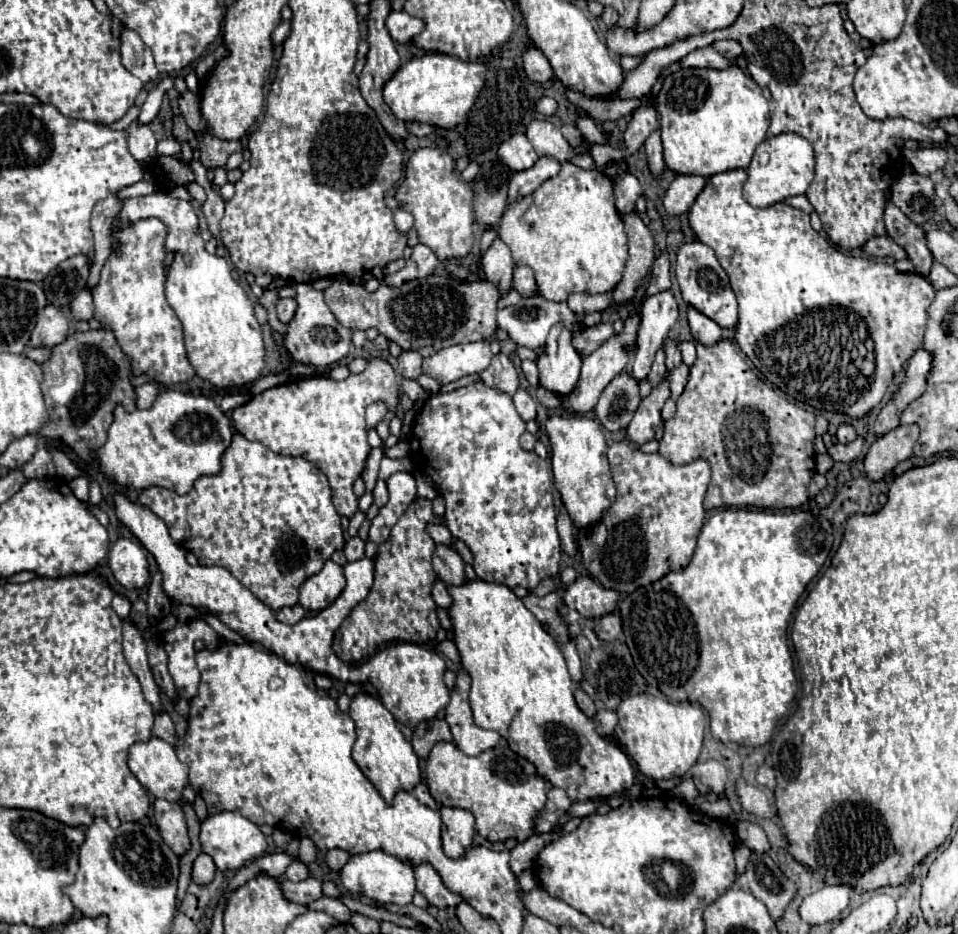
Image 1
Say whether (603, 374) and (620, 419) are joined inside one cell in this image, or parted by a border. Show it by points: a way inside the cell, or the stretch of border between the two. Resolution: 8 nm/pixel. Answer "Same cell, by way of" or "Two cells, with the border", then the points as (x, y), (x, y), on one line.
Two cells, with the border (594, 410), (602, 391), (604, 391), (616, 375), (625, 371)

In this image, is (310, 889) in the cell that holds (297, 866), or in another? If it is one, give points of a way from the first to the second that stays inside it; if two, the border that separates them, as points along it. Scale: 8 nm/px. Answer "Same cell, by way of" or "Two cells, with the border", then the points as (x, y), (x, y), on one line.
Two cells, with the border (285, 878), (289, 879), (290, 881), (302, 882), (311, 877)

